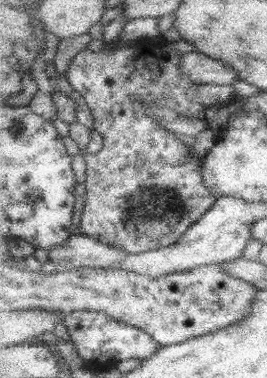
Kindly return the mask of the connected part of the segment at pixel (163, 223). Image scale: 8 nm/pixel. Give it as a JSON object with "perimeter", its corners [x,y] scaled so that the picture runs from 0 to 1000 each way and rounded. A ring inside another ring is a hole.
{"perimeter":[[[547,101],[521,119],[393,122],[371,138],[318,130],[266,167],[247,209],[337,283],[352,341],[382,368],[378,394],[363,405],[322,410],[322,537],[296,595],[318,624],[472,659],[479,669],[573,664],[659,646],[809,540],[813,516],[768,492],[764,423],[723,407],[693,378],[670,376],[648,360],[663,352],[618,341],[562,299],[566,280],[596,280],[712,312],[764,315],[768,286],[783,283],[719,262],[719,246],[742,238],[749,222],[674,190],[685,151],[685,140],[640,132],[607,101],[573,111]],[[558,127],[566,146],[588,156],[588,183],[558,183],[558,172],[509,156],[517,135],[521,151],[558,151]]]}

